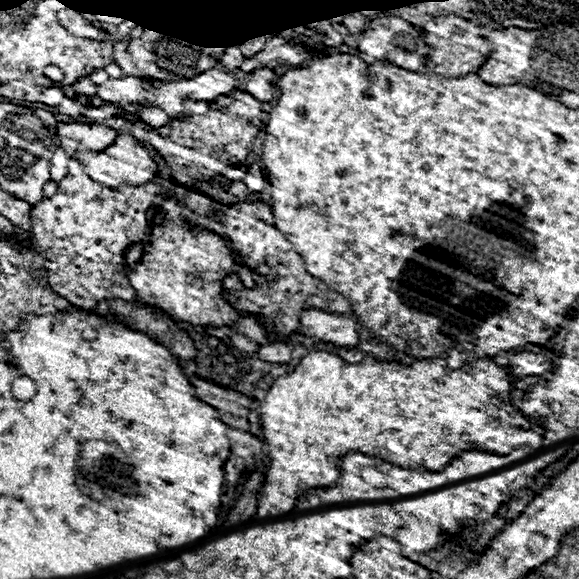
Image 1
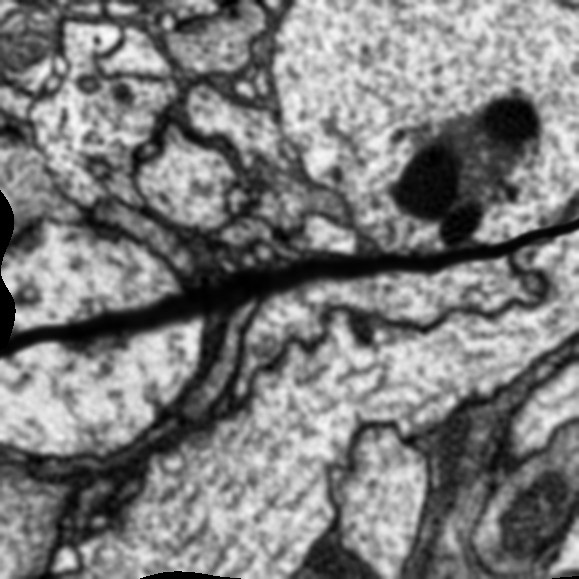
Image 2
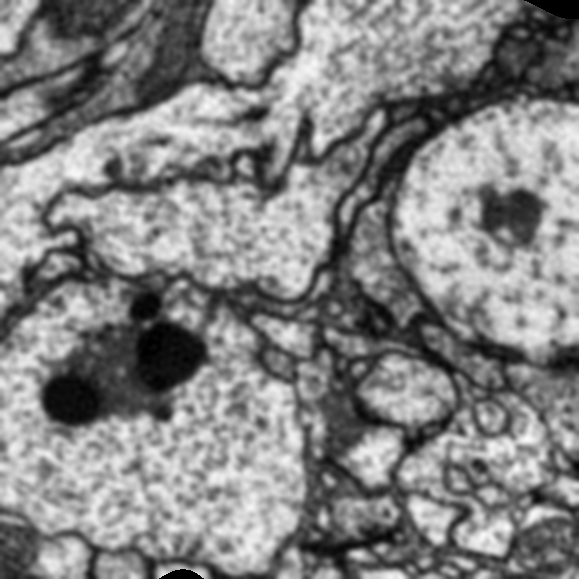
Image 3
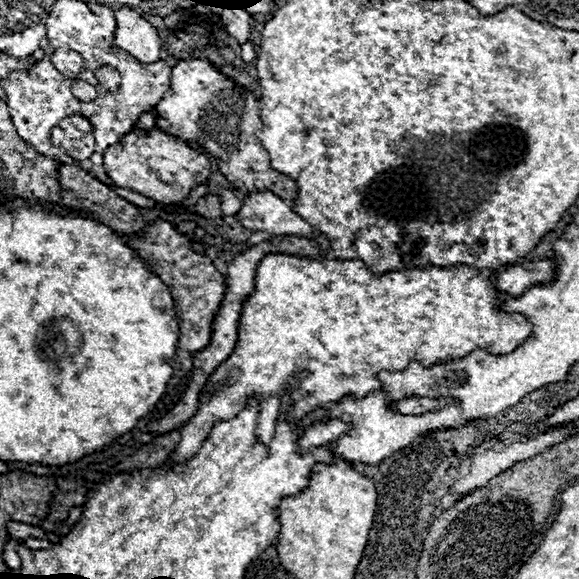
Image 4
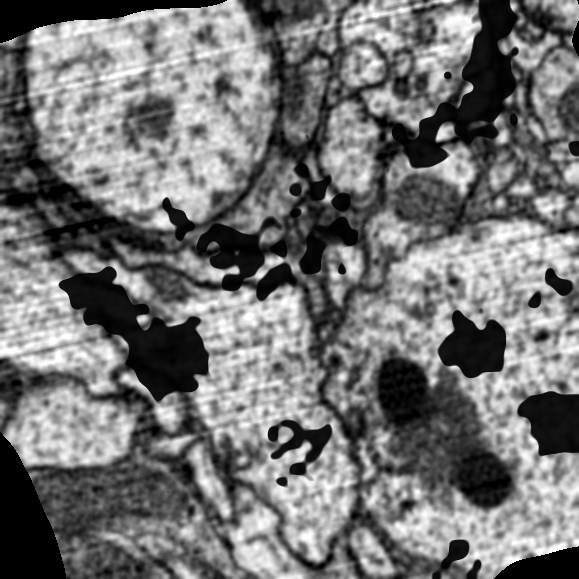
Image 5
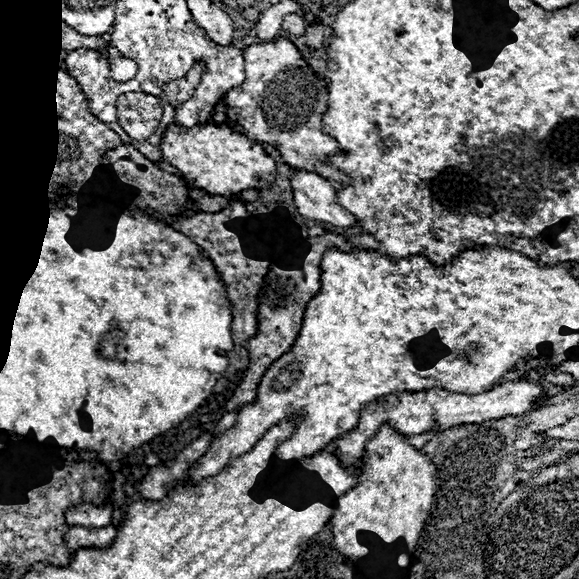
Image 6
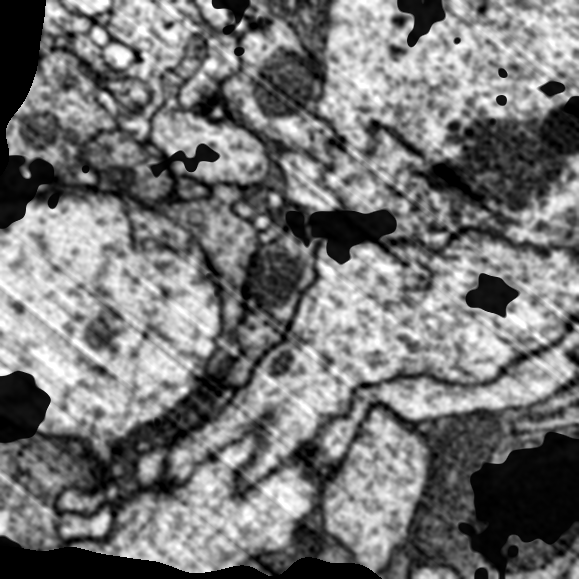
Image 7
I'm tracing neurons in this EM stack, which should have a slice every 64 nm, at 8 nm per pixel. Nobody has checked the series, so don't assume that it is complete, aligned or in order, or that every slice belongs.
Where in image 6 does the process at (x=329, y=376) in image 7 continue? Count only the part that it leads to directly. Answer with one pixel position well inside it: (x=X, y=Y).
(x=381, y=325)

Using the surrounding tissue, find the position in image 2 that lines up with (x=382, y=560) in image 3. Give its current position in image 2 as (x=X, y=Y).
(x=187, y=3)

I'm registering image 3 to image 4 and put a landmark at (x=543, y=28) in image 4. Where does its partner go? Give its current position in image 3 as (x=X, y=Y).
(x=18, y=517)

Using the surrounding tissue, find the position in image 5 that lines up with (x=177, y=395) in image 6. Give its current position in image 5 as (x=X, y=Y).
(x=114, y=193)

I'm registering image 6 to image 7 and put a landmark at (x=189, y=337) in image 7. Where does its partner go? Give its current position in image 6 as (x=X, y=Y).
(x=196, y=350)

